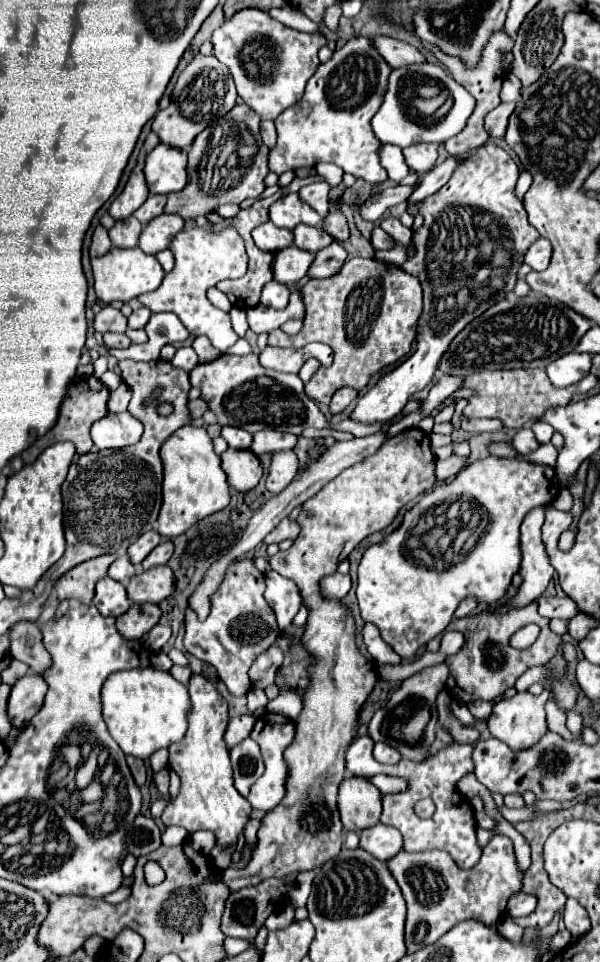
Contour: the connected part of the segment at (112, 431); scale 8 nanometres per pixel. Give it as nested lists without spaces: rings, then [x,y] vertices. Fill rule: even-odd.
[[[129,412],[125,414],[107,414],[91,428],[91,438],[99,450],[107,448],[125,448],[139,442],[143,434],[143,424],[135,420]]]

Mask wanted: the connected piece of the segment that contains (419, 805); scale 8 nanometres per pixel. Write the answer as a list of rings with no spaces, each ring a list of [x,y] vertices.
[[[425,798],[415,804],[414,810],[419,817],[431,818],[435,811],[435,805],[432,799]]]

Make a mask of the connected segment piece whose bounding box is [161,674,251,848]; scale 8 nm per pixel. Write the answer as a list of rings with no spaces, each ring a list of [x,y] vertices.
[[[191,674],[189,678],[189,730],[181,742],[169,746],[169,768],[181,778],[179,794],[167,800],[167,808],[161,814],[165,826],[183,826],[187,832],[209,830],[215,834],[217,846],[231,848],[239,842],[249,818],[251,804],[233,786],[233,770],[229,762],[229,750],[223,742],[227,728],[227,702],[215,690],[215,686],[203,674]]]

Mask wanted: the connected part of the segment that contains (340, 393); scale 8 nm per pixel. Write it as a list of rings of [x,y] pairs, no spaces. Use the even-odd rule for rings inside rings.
[[[347,386],[347,388],[339,388],[339,390],[333,394],[331,404],[329,404],[331,414],[339,414],[339,412],[343,412],[355,396],[357,396],[357,390],[353,390],[353,388],[349,388],[349,386]]]

